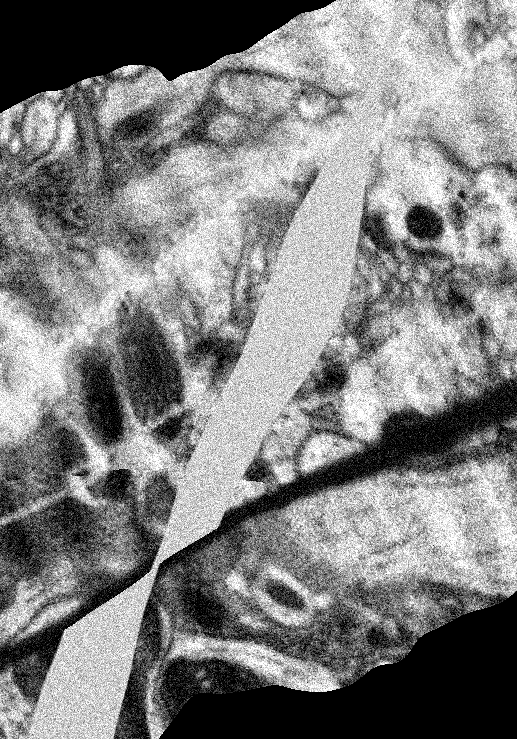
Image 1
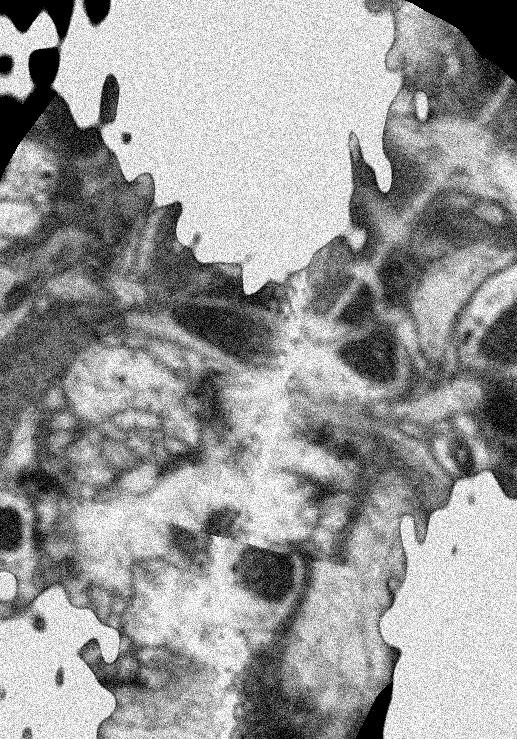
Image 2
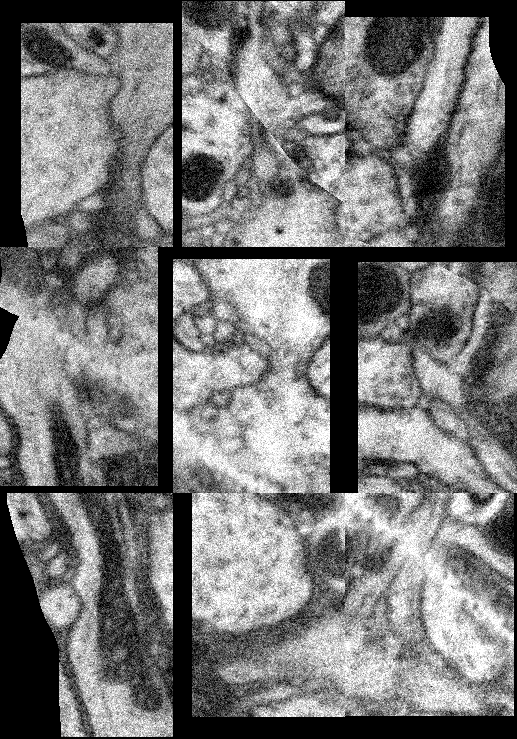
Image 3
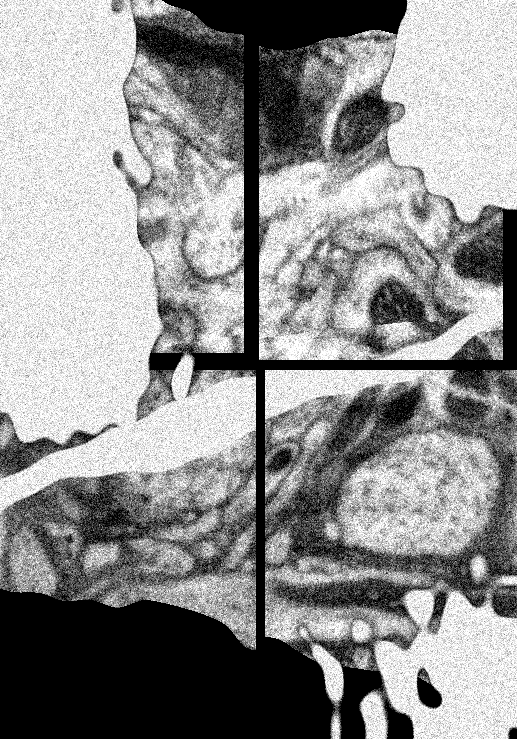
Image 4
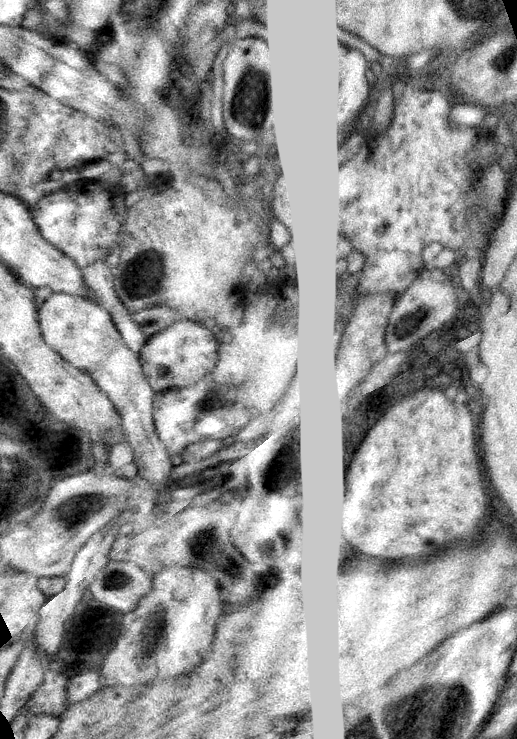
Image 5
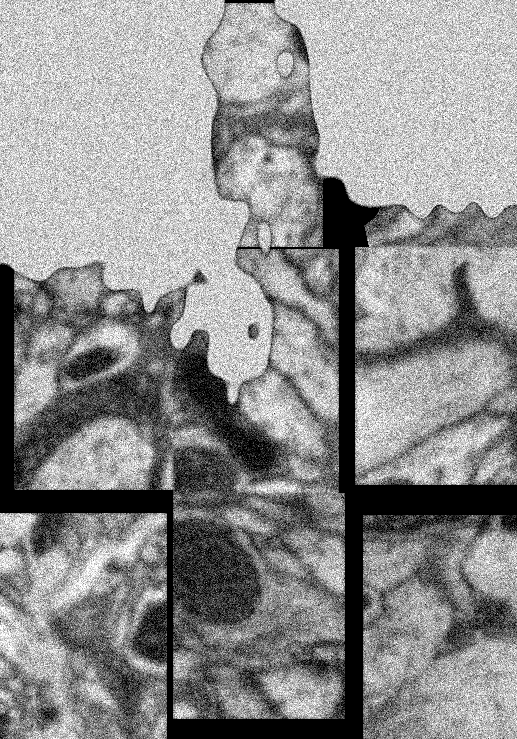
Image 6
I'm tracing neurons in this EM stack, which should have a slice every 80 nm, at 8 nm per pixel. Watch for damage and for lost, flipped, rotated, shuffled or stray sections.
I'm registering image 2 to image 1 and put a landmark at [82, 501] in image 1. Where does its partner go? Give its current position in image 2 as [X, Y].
[380, 279]

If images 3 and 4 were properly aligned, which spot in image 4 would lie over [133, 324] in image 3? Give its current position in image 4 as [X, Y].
[190, 486]

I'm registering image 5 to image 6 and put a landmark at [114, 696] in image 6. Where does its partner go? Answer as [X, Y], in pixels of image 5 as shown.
[223, 156]

